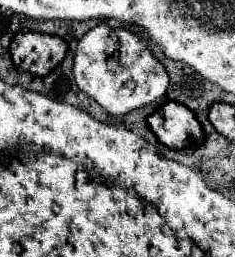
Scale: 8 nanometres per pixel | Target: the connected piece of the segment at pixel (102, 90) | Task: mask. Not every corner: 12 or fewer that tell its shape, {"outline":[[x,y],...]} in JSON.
{"outline":[[106,24],[74,52],[78,88],[112,116],[170,82],[138,34]]}

